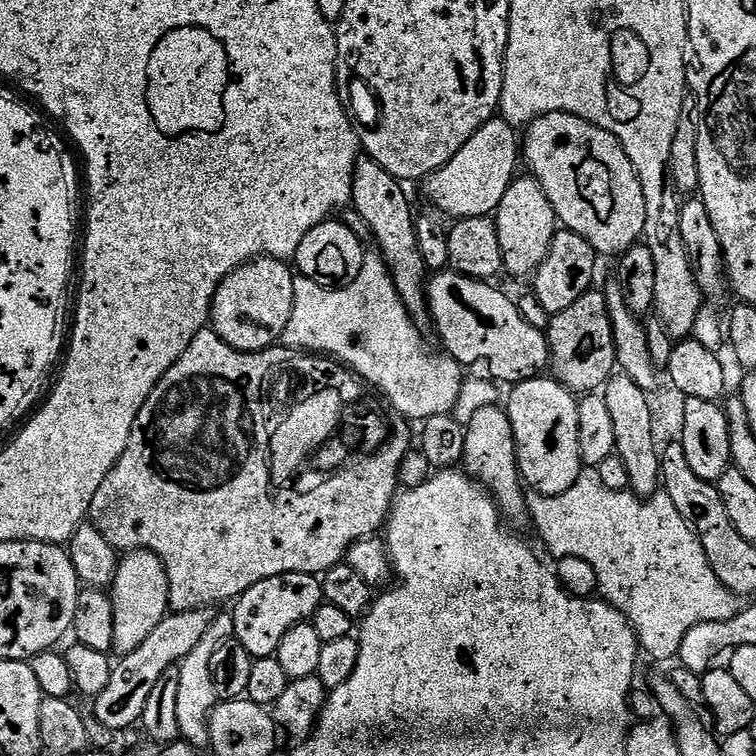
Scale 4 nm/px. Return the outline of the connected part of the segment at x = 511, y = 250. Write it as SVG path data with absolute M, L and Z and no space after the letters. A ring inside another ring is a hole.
M531 174L522 176L513 179L495 210L494 219L498 243L502 246L504 272L507 275L532 278L535 277L538 266L542 266L546 254L550 254L550 246L558 231L558 221L554 206L550 206L550 198L546 198L546 190L542 190L542 186Z

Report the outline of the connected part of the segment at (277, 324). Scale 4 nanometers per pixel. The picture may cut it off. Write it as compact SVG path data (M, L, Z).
M261 258L249 260L241 268L235 268L218 286L212 299L210 327L227 342L231 348L239 352L261 352L264 348L273 347L281 339L290 321L291 308L294 306L294 272L282 260Z

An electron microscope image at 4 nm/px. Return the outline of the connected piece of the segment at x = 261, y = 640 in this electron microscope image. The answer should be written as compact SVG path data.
M295 572L282 574L274 578L266 578L250 590L246 590L235 601L236 609L230 612L234 622L236 639L239 644L254 658L275 656L276 648L286 638L286 634L294 626L311 621L312 615L325 603L324 589L321 581L311 572Z

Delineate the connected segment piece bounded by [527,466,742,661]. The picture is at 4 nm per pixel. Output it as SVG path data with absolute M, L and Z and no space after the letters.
M588 466L566 494L532 494L527 501L530 521L536 527L541 542L553 552L553 557L582 558L582 562L590 562L590 566L594 566L594 574L598 574L596 587L599 595L632 623L641 649L654 659L675 661L680 655L682 638L686 638L686 633L694 626L702 622L722 622L726 618L734 618L734 614L740 611L741 601L719 580L707 560L698 534L686 518L682 518L664 490L658 490L647 498L641 498L631 490L609 490L602 486L599 471Z

